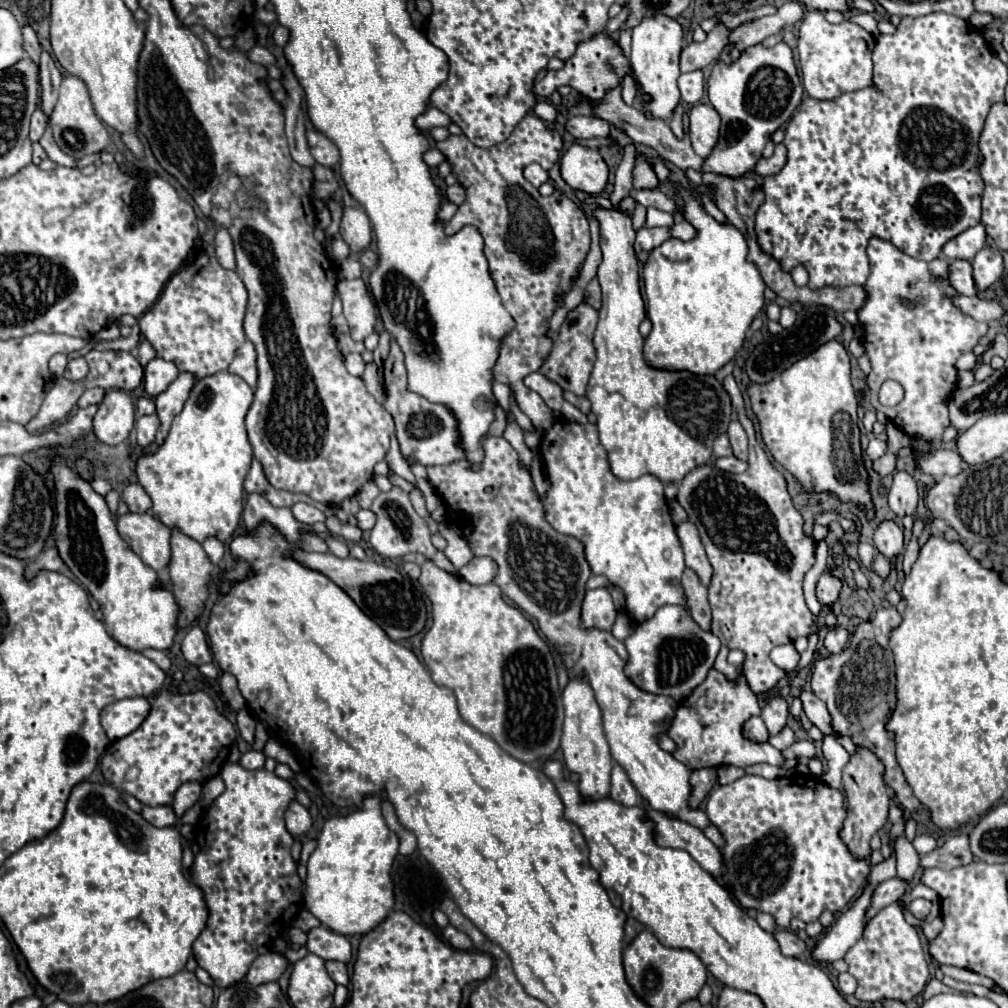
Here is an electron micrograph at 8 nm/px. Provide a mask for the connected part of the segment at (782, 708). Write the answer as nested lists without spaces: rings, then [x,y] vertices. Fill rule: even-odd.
[[[778,692],[774,696],[770,696],[770,700],[766,702],[766,706],[760,712],[760,716],[762,716],[762,720],[764,720],[764,724],[766,724],[770,734],[772,732],[780,732],[780,728],[786,724],[788,714],[790,714],[788,712],[788,702]]]

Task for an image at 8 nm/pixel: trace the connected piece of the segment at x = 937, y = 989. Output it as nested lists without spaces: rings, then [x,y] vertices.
[[[930,980],[928,982],[928,986],[924,988],[924,992],[922,992],[922,996],[928,1000],[928,998],[932,998],[934,994],[940,994],[940,992],[948,992],[950,988],[948,986],[944,986],[940,980]]]

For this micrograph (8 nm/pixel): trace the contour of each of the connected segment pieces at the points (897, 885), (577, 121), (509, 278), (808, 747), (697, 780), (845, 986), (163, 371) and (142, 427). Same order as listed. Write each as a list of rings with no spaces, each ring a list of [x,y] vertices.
[[[892,878],[892,880],[886,880],[884,884],[880,884],[874,892],[874,898],[872,898],[872,906],[866,914],[866,918],[870,920],[880,908],[892,904],[892,902],[898,902],[900,896],[908,890],[908,884],[910,880],[902,880],[902,878]]]
[[[574,116],[566,122],[566,130],[574,138],[608,138],[612,124],[596,116]]]
[[[528,114],[526,118],[522,118],[518,122],[518,126],[514,128],[514,132],[510,134],[508,140],[504,140],[502,144],[496,144],[488,150],[474,146],[464,134],[448,136],[444,142],[436,142],[436,148],[446,156],[446,160],[452,166],[452,174],[458,178],[458,184],[466,190],[466,200],[458,206],[458,212],[452,216],[452,220],[448,220],[444,224],[444,232],[448,236],[452,236],[452,234],[460,232],[464,226],[478,228],[480,236],[484,238],[484,256],[490,266],[490,276],[496,284],[496,290],[500,294],[504,308],[516,322],[514,328],[500,340],[498,360],[494,364],[494,380],[508,384],[516,392],[516,402],[518,402],[520,410],[532,420],[536,432],[544,434],[554,426],[554,414],[536,392],[528,390],[522,384],[522,378],[530,372],[536,372],[552,348],[552,340],[544,338],[544,334],[548,330],[548,320],[558,306],[554,302],[554,296],[556,296],[556,292],[566,294],[570,290],[574,278],[578,276],[580,266],[590,248],[590,232],[588,232],[588,220],[586,220],[584,212],[570,198],[566,198],[564,194],[542,196],[538,192],[538,188],[528,184],[522,170],[524,170],[524,166],[528,166],[532,162],[538,162],[544,168],[552,168],[554,162],[560,158],[562,138],[556,130],[550,130],[542,118],[538,118],[536,114]]]
[[[800,740],[800,742],[792,744],[792,746],[788,746],[786,750],[782,750],[782,756],[784,756],[784,760],[788,760],[788,758],[796,758],[796,756],[812,758],[812,756],[816,756],[816,746],[814,746],[814,742]]]
[[[694,770],[690,774],[690,786],[692,786],[692,792],[690,792],[690,802],[688,806],[692,810],[696,810],[704,798],[708,796],[708,792],[714,788],[716,784],[716,770]]]
[[[844,972],[844,974],[838,976],[838,986],[840,986],[840,992],[842,992],[842,994],[854,994],[854,990],[856,990],[856,980],[854,980],[848,972]]]
[[[154,358],[146,364],[144,368],[144,390],[148,396],[158,396],[160,392],[164,392],[174,378],[178,376],[178,368],[176,364],[162,360],[162,358]]]
[[[156,414],[140,416],[140,418],[136,420],[136,436],[138,436],[138,444],[140,444],[140,446],[152,444],[158,426],[160,426],[160,420],[158,420]]]

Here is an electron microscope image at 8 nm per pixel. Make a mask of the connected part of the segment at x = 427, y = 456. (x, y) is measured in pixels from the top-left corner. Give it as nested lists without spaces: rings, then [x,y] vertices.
[[[394,338],[390,340],[390,354],[384,362],[384,388],[386,388],[384,408],[392,414],[396,422],[396,438],[400,442],[400,450],[404,458],[418,460],[422,466],[442,466],[464,458],[458,420],[454,412],[446,404],[434,404],[424,396],[408,390],[404,352],[400,350]]]

